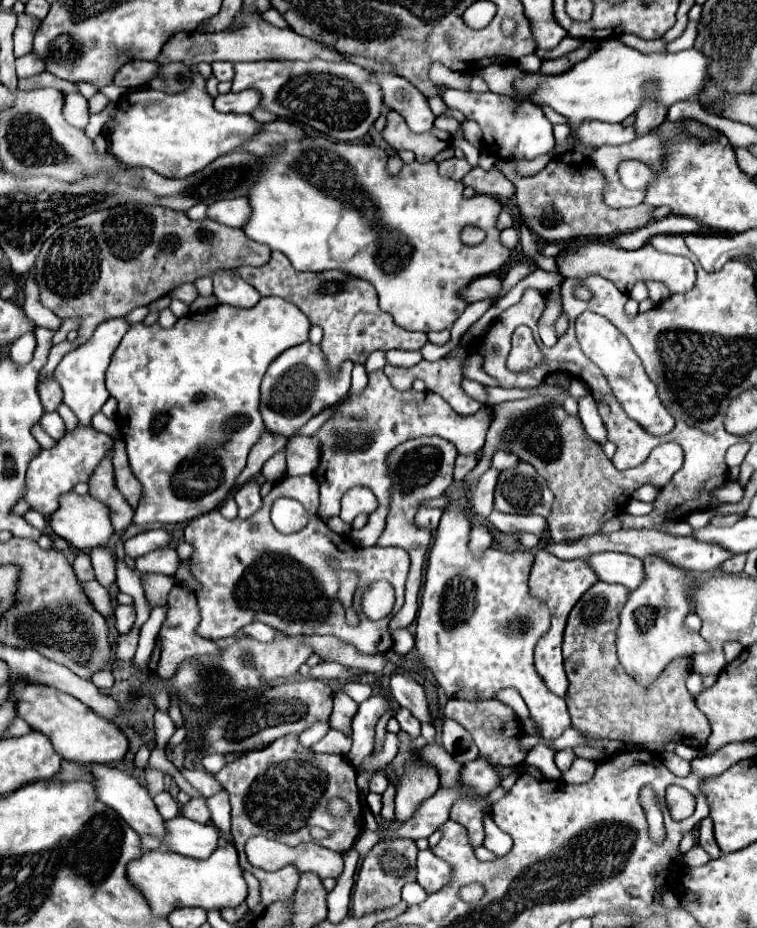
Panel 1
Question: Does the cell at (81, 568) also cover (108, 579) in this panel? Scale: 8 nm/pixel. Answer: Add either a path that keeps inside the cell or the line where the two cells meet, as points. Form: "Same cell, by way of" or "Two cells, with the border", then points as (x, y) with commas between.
Two cells, with the border (87, 552), (89, 558), (91, 559), (93, 570), (95, 571), (95, 580)

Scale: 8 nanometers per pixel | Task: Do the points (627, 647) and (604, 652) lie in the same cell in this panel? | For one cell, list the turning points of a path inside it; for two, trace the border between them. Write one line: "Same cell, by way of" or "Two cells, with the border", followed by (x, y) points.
Two cells, with the border (621, 609), (615, 640), (617, 656), (624, 669), (641, 685)

